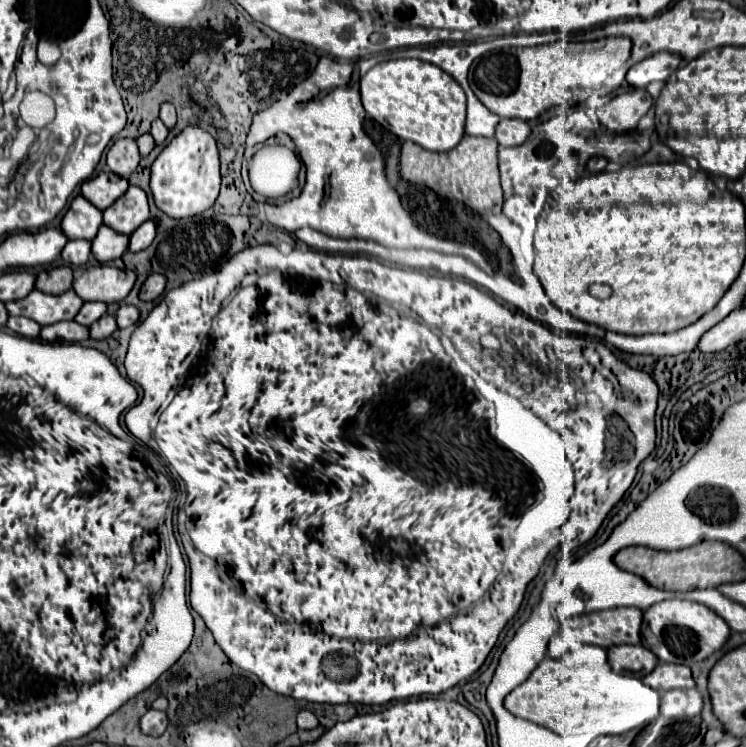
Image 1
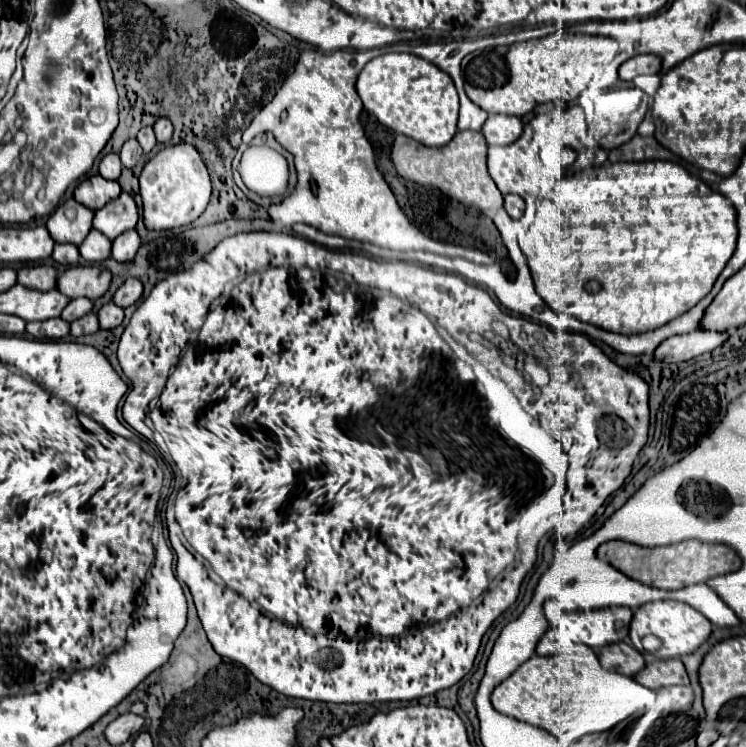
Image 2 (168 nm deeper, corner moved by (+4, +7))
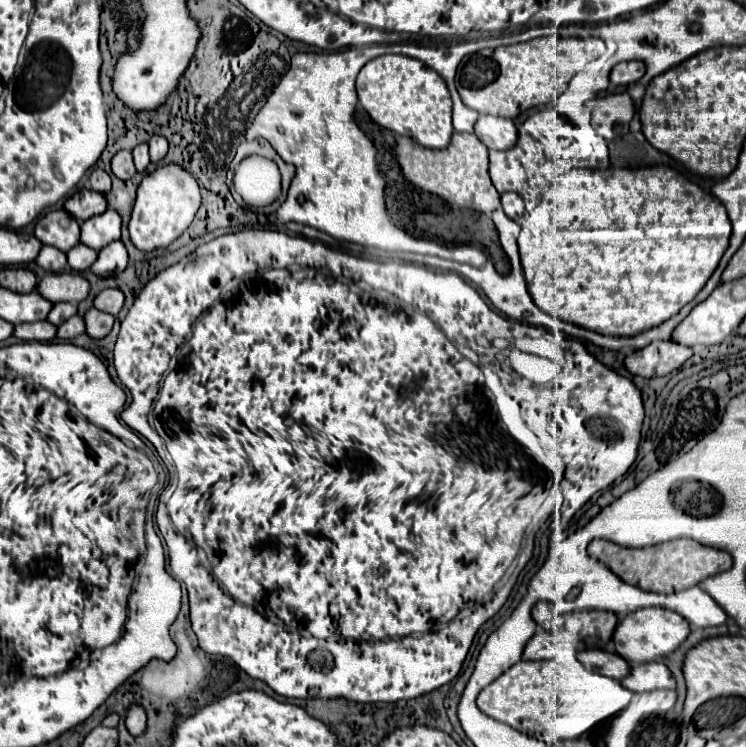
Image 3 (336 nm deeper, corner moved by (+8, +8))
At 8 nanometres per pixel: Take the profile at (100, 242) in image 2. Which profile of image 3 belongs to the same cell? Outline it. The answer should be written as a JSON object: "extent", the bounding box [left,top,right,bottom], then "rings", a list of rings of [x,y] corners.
{"extent":[66,244,98,272],"rings":[[[78,244],[66,256],[68,256],[70,268],[76,270],[76,272],[82,272],[82,270],[88,270],[96,262],[98,252],[92,250],[92,248],[88,248],[86,244]]]}

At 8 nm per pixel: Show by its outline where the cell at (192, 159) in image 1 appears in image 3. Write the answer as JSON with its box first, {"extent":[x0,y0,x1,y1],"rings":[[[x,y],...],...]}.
{"extent":[128,164,200,252],"rings":[[[166,164],[156,168],[154,172],[146,174],[138,186],[136,204],[128,224],[134,246],[146,252],[154,248],[166,248],[192,224],[198,208],[200,208],[200,186],[188,170],[180,168],[178,164]]]}

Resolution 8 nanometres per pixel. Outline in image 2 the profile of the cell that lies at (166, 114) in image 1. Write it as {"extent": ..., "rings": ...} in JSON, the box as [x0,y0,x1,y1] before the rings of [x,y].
{"extent":[154,119,172,143],"rings":[[[160,119],[154,125],[154,133],[156,133],[156,141],[158,143],[166,143],[172,139],[172,123],[168,119]]]}

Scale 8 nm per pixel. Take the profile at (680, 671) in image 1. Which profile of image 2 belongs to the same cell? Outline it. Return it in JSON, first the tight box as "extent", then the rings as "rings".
{"extent":[634,659,690,689],"rings":[[[650,659],[646,667],[638,675],[634,675],[634,679],[648,689],[660,689],[668,685],[690,685],[686,669],[680,659],[668,659],[668,661]]]}

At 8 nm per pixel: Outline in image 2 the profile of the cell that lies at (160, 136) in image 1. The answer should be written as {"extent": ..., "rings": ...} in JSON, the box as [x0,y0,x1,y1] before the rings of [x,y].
{"extent":[136,127,156,153],"rings":[[[144,127],[144,129],[138,133],[136,139],[138,139],[140,147],[144,149],[144,153],[150,153],[150,151],[154,149],[154,145],[156,145],[156,137],[154,137],[152,127]]]}

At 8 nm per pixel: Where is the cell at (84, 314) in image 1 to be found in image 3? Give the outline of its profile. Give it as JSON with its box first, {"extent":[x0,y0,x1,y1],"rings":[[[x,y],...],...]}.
{"extent":[48,302,78,326],"rings":[[[60,302],[52,308],[52,312],[48,314],[48,320],[52,320],[52,324],[60,326],[62,322],[66,322],[70,316],[74,316],[78,312],[78,306],[72,302]]]}

